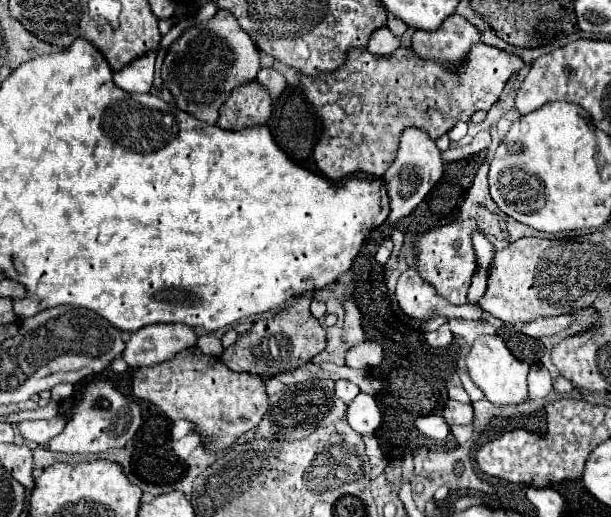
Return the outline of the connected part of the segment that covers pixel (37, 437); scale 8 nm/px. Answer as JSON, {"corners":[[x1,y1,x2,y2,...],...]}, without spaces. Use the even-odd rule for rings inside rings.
{"corners":[[57,415,49,421,23,421,19,423,19,433,37,445,45,445,51,439,51,433,59,433,65,425,65,417]]}

